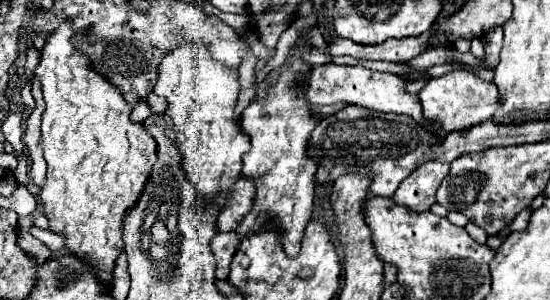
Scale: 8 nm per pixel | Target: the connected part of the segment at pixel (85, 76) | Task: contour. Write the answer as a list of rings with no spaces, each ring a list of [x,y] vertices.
[[[63,21],[47,39],[41,63],[35,69],[41,79],[41,91],[47,105],[41,119],[41,147],[47,161],[47,179],[39,197],[49,219],[49,229],[67,237],[67,251],[89,257],[97,275],[103,281],[111,281],[117,255],[123,249],[123,217],[125,211],[137,203],[155,163],[155,141],[141,123],[131,121],[133,107],[123,97],[123,91],[93,69],[89,55],[81,53],[71,43],[73,37],[79,37],[77,29],[73,29],[73,21]]]

